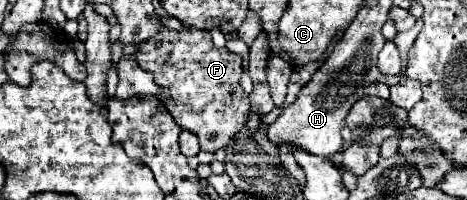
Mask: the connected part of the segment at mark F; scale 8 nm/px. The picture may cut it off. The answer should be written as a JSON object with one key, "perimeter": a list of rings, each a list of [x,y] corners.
{"perimeter":[[[161,28],[161,34],[139,44],[135,58],[143,70],[153,74],[157,86],[167,88],[167,112],[183,130],[199,138],[201,150],[217,152],[225,148],[245,126],[251,102],[239,86],[241,58],[227,48],[215,48],[207,30]]]}

